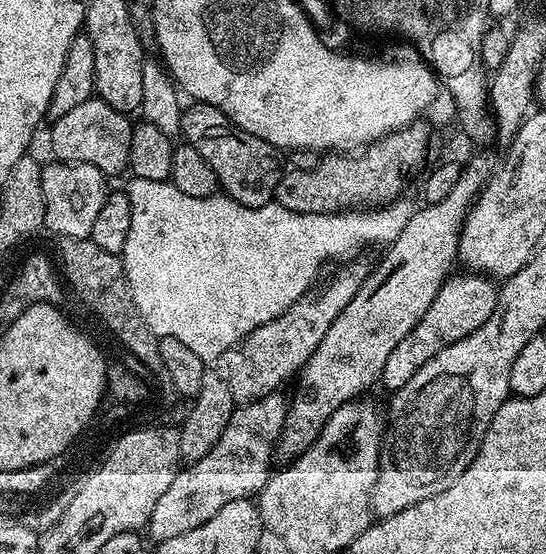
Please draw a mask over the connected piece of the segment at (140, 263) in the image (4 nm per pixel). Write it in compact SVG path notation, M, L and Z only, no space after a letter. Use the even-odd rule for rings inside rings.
M147 178L130 179L127 195L131 202L131 231L127 234L127 246L123 253L124 274L128 281L133 283L133 292L145 319L149 320L149 325L156 329L155 334L158 338L166 336L167 338L179 338L187 350L199 354L199 358L206 362L218 360L221 355L231 346L235 346L247 334L251 334L259 326L279 318L290 306L305 295L314 287L313 279L321 272L321 267L328 260L341 260L337 262L349 262L360 254L364 248L369 248L372 244L388 245L407 226L407 222L412 218L415 211L415 204L406 198L398 198L384 207L378 207L376 210L348 210L340 212L325 213L295 213L284 209L276 202L270 202L259 206L258 208L248 208L239 202L230 200L224 194L208 196L207 198L191 198L191 194L183 194L169 180L148 180Z

